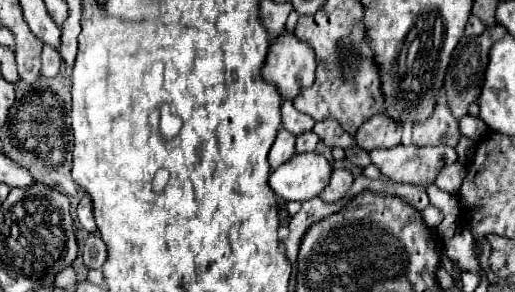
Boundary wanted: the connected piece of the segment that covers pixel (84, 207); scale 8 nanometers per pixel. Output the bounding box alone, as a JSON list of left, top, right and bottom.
[77,193,97,231]

